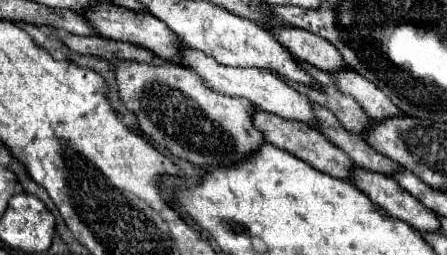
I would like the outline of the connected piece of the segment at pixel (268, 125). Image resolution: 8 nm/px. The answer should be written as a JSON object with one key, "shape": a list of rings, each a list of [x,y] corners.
{"shape":[[[256,110],[256,114],[252,114],[252,122],[256,122],[256,128],[264,134],[264,140],[270,142],[272,146],[276,146],[280,150],[288,150],[290,154],[308,162],[312,168],[316,168],[324,174],[330,174],[330,176],[342,178],[342,180],[350,178],[350,170],[354,168],[354,162],[342,150],[338,150],[334,144],[330,144],[316,128],[304,126],[304,122],[284,122],[284,118],[276,118],[276,114],[268,114],[264,110]]]}

